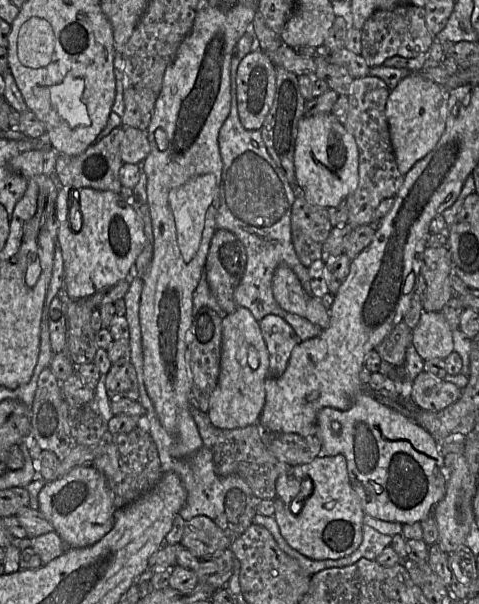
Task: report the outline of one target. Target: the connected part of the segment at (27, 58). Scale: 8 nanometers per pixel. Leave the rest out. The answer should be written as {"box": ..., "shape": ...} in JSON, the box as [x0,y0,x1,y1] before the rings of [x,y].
{"box":[17,17,54,68],"shape":[[[39,17],[25,21],[18,33],[17,53],[20,62],[29,68],[47,66],[54,53],[50,23]]]}

